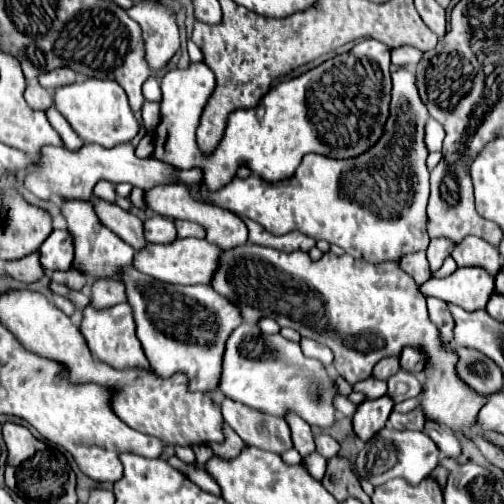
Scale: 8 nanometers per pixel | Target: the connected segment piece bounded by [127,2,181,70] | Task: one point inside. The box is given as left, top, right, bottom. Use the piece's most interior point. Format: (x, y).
(160, 34)

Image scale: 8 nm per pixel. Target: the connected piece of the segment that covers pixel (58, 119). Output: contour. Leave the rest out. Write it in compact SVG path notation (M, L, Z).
M49 108L49 112L45 112L45 114L47 114L47 118L49 118L49 124L57 130L57 134L61 136L61 140L63 140L65 146L69 146L71 150L75 150L77 146L79 146L79 148L83 146L83 140L73 132L73 128L71 128L69 122L61 116L61 112L57 112L55 108Z

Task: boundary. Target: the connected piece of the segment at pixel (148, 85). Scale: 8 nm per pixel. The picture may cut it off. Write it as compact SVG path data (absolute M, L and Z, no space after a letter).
M151 76L149 80L145 80L145 84L143 84L143 94L145 94L145 100L151 100L151 102L161 100L161 88L159 88L157 78Z

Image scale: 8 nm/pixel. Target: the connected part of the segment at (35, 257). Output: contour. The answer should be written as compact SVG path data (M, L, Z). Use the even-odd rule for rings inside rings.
M31 254L31 256L25 256L21 260L13 260L13 262L5 262L5 272L19 280L19 282L37 282L43 278L43 270L41 270L41 264L39 264L39 254Z

